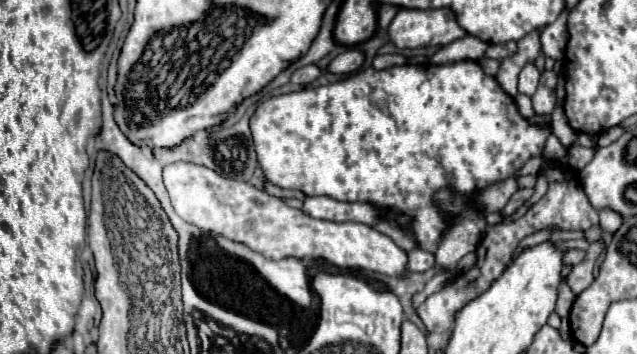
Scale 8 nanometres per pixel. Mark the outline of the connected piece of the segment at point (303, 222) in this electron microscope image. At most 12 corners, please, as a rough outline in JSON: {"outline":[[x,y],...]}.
{"outline":[[196,163],[164,167],[174,211],[268,259],[408,277],[362,223],[304,215]]}

